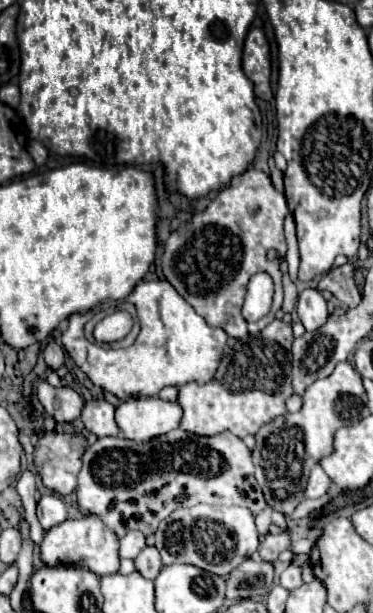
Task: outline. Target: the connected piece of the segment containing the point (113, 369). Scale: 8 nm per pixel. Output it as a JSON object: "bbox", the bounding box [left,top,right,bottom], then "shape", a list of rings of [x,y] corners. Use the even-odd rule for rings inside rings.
{"bbox":[63,280,227,400],"shape":[[[143,280],[127,300],[135,304],[141,322],[141,332],[131,348],[111,350],[89,342],[83,332],[89,318],[87,314],[73,314],[63,332],[65,350],[95,386],[125,400],[131,396],[155,396],[165,386],[179,388],[189,382],[207,384],[215,376],[227,344],[227,334],[219,328],[207,326],[207,322],[183,298],[179,298],[179,294],[175,294],[175,288],[167,280]]]}

